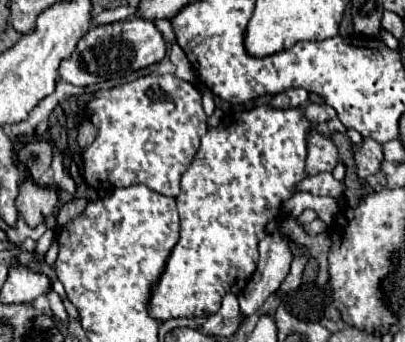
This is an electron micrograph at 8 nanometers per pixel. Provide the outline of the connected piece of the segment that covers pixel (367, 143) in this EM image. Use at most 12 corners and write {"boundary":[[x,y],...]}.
{"boundary":[[364,139],[354,147],[358,177],[364,179],[380,169],[382,145]]}

